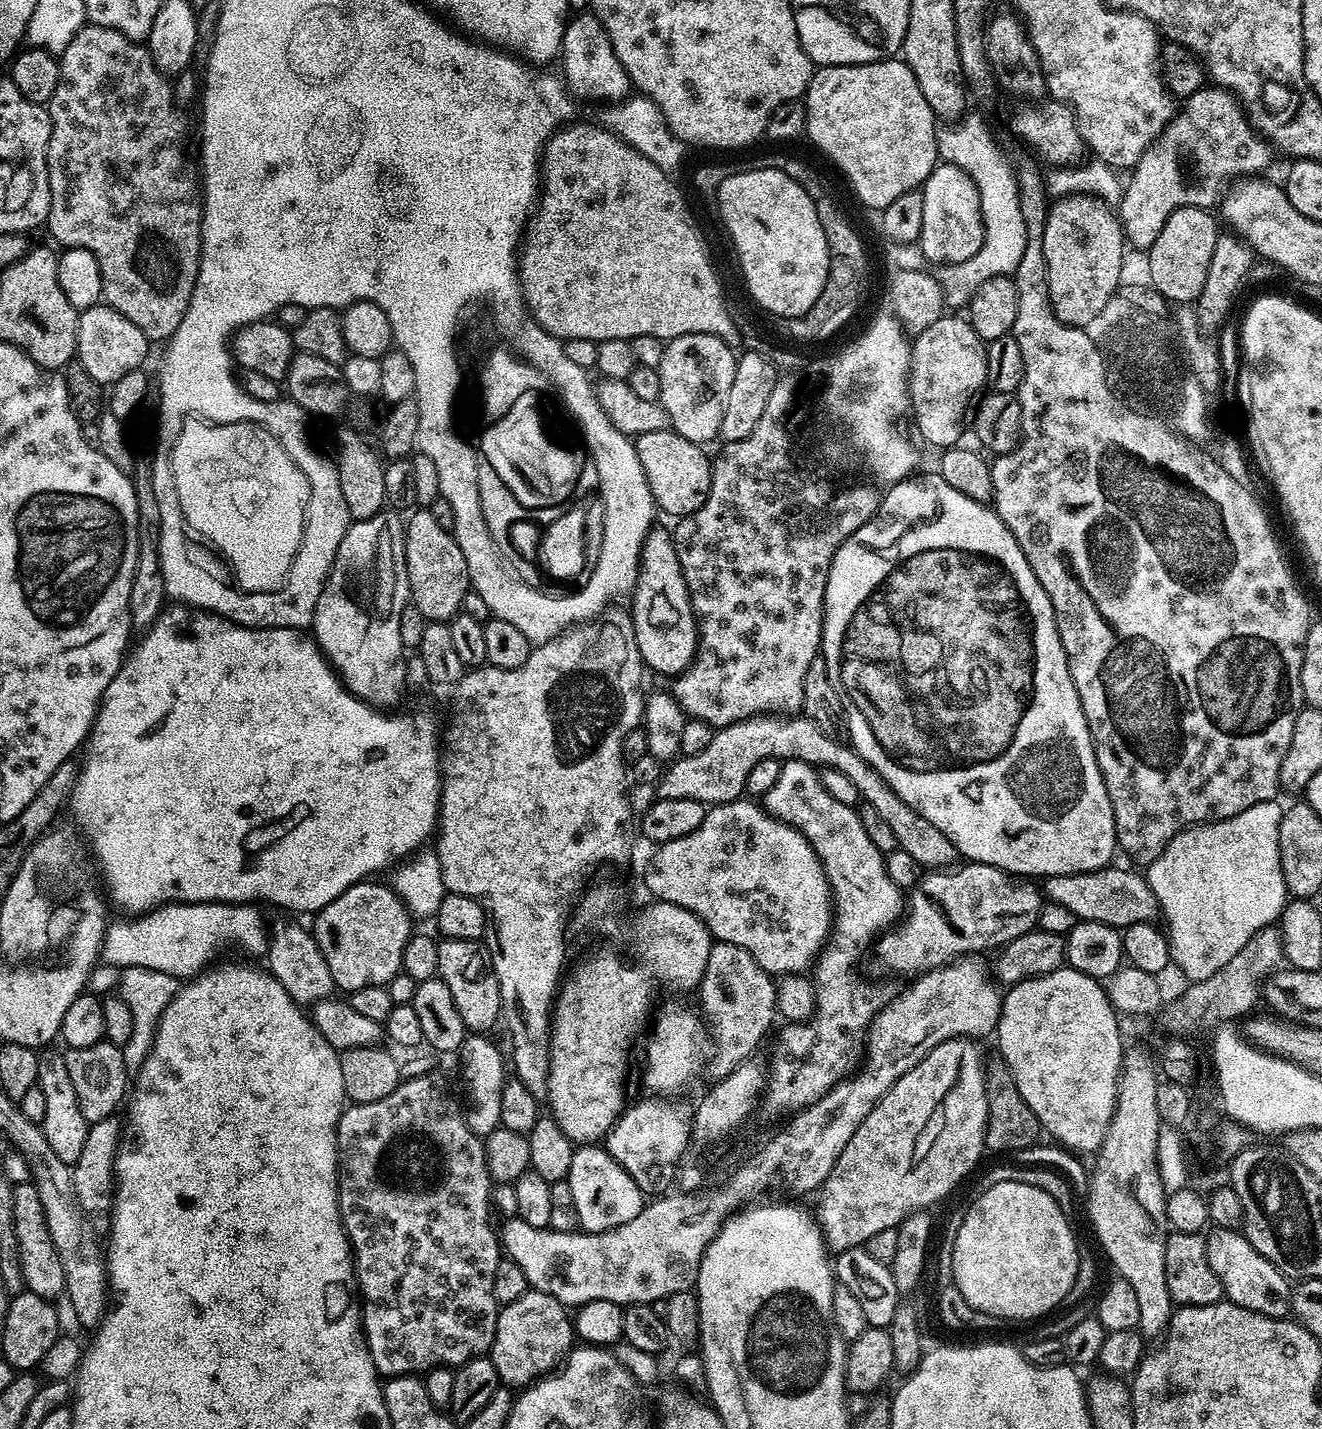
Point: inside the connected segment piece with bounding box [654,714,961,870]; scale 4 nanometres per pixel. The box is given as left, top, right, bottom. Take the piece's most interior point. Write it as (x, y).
(718, 775)

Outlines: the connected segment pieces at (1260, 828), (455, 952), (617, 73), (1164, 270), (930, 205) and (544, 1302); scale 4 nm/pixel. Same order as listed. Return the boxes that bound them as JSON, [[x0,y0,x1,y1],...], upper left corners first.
[[1146,800,1286,981],[436,939,501,1034],[558,10,633,102],[1147,208,1218,306],[919,163,985,266],[490,1290,574,1390]]

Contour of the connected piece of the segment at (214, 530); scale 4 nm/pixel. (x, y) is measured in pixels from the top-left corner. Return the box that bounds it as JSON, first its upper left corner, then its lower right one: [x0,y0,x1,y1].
[170,418,314,591]

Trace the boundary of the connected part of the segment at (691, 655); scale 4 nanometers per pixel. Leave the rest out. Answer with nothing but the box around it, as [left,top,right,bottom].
[630,526,698,678]

